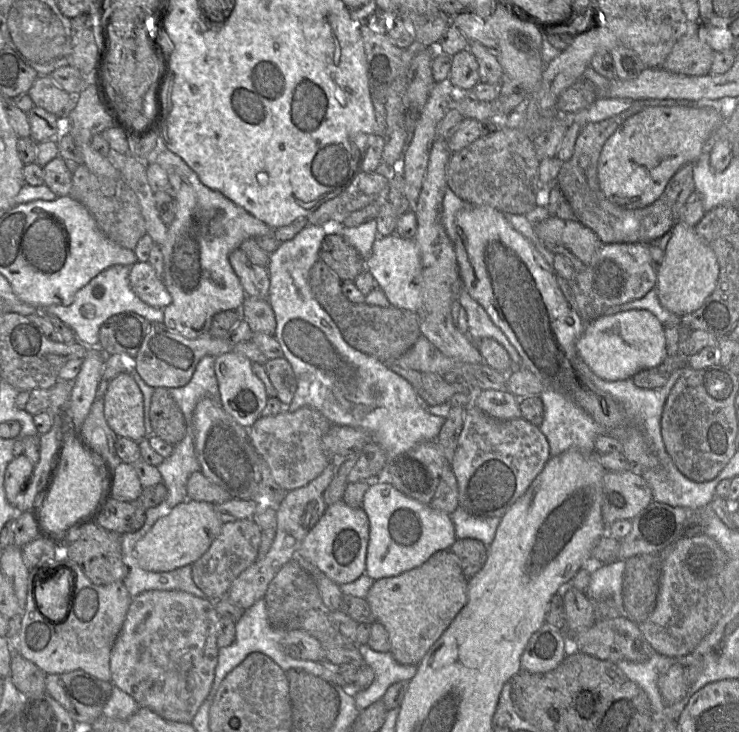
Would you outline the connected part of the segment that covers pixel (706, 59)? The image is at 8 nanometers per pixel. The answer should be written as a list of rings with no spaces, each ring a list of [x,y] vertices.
[[[689,22],[685,34],[675,43],[661,66],[663,69],[688,76],[710,73],[714,51],[699,35],[700,22]]]

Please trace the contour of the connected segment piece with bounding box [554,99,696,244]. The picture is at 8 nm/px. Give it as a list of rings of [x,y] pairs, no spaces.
[[[664,99],[634,100],[632,102],[632,106],[620,114],[617,114],[597,123],[586,124],[576,140],[572,157],[562,164],[559,174],[557,176],[556,186],[560,188],[566,200],[559,205],[554,216],[562,220],[578,220],[583,225],[591,229],[597,235],[602,244],[636,242],[653,243],[656,242],[662,235],[671,231],[673,225],[680,217],[680,210],[684,208],[686,201],[695,191],[693,164],[688,163],[681,166],[669,180],[662,196],[658,198],[654,203],[643,208],[629,209],[622,206],[618,206],[611,202],[601,190],[597,174],[598,160],[603,145],[605,144],[607,139],[630,116],[640,112],[646,107],[689,105],[689,102],[696,101]]]

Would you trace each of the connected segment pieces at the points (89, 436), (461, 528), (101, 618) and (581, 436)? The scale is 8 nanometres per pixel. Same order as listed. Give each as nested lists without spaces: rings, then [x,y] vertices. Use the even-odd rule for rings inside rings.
[[[95,398],[82,428],[83,443],[98,452],[113,472],[122,462],[116,452],[117,435],[109,427],[104,416],[104,398]]]
[[[459,506],[451,513],[450,519],[454,525],[457,539],[472,538],[479,540],[485,546],[493,541],[501,518],[476,518]]]
[[[59,556],[48,566],[29,571],[26,604],[18,632],[18,652],[47,675],[82,670],[102,681],[111,681],[111,649],[123,626],[131,600],[123,582],[95,585],[78,564]],[[59,569],[68,570],[76,585],[67,617],[54,622],[39,612],[34,599],[34,585]]]
[[[551,388],[539,397],[544,407],[544,418],[539,428],[547,438],[550,455],[556,456],[568,450],[577,450],[586,456],[593,454],[595,439],[600,434],[608,434],[607,431],[582,408]]]

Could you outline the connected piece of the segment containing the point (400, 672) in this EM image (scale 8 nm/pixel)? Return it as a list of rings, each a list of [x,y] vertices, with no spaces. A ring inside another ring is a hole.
[[[358,645],[358,649],[364,662],[375,674],[374,681],[368,688],[354,694],[356,707],[360,711],[381,700],[393,683],[410,681],[416,673],[417,665],[400,664],[390,652],[377,652],[367,645]]]

